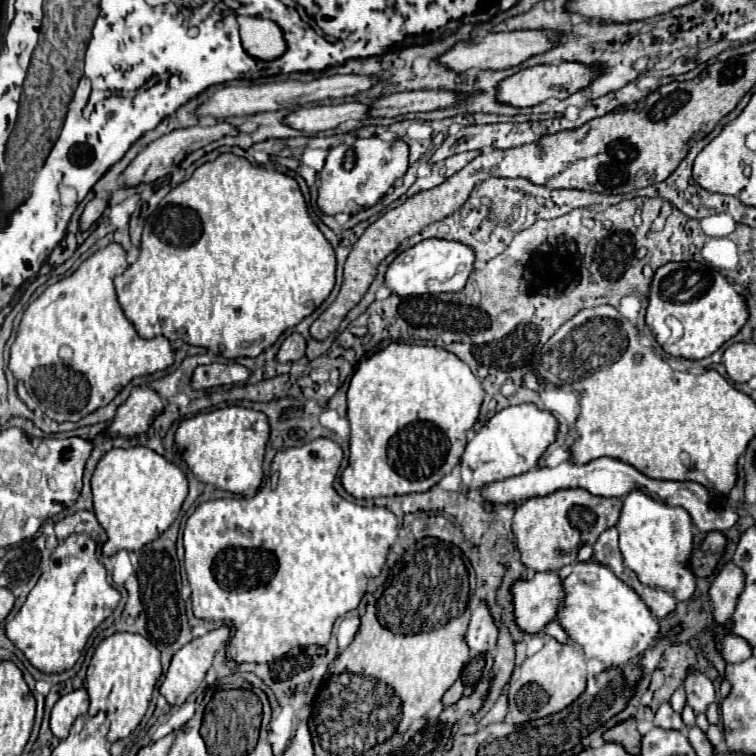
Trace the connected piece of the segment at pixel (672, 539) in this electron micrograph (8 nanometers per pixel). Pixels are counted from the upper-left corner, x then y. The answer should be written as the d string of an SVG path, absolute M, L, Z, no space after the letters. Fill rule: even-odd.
M632 491L624 497L618 533L620 533L620 551L624 565L630 567L638 579L650 587L664 589L672 593L678 601L690 599L696 589L696 575L686 569L686 557L694 553L694 535L692 535L692 517L682 507L670 507L656 503L640 491Z

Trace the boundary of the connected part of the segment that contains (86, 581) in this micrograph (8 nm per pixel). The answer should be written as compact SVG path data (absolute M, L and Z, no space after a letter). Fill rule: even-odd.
M78 533L54 549L50 569L42 573L16 617L6 623L6 635L36 669L62 673L74 667L90 633L112 615L118 601L120 593L108 585L106 569L96 559L96 541Z

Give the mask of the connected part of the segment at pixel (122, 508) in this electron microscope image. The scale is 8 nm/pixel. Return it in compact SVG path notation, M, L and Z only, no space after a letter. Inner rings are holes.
M112 447L96 465L92 475L94 513L108 539L102 545L102 555L110 557L116 551L138 551L146 543L158 539L176 519L188 493L186 475L168 459L148 447L116 449Z

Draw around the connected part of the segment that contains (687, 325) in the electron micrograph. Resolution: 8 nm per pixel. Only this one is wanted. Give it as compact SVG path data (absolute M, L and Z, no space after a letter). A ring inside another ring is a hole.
M666 263L654 273L650 283L646 309L646 325L654 331L658 343L666 353L684 359L704 359L710 357L722 343L732 339L748 321L748 305L744 295L716 269L696 263ZM666 317L676 317L684 325L684 335L680 341L668 345L670 329Z

